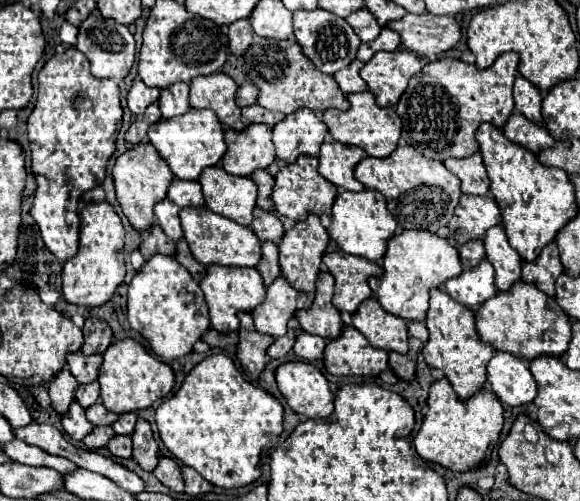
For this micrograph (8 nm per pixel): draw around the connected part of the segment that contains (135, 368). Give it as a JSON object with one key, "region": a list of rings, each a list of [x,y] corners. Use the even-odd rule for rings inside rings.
{"region":[[[124,338],[124,340],[112,342],[104,352],[104,362],[98,372],[98,382],[102,386],[102,392],[100,392],[102,404],[110,412],[124,414],[124,412],[148,408],[158,398],[164,398],[166,394],[170,394],[174,386],[174,372],[166,362],[154,358],[140,342],[132,338]]]}

